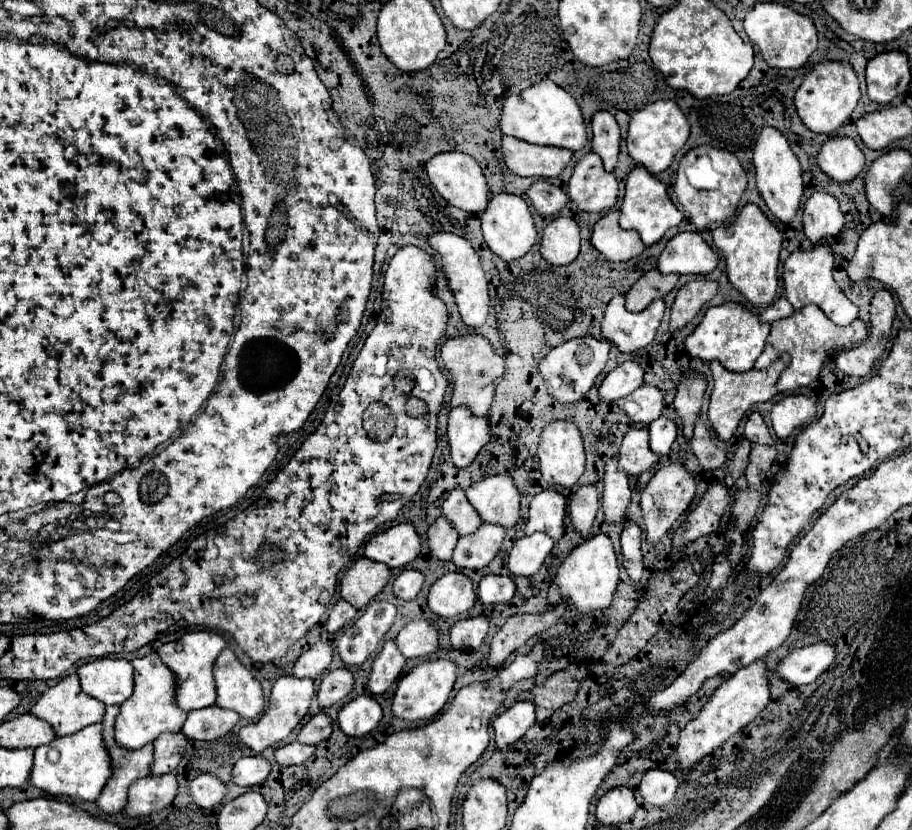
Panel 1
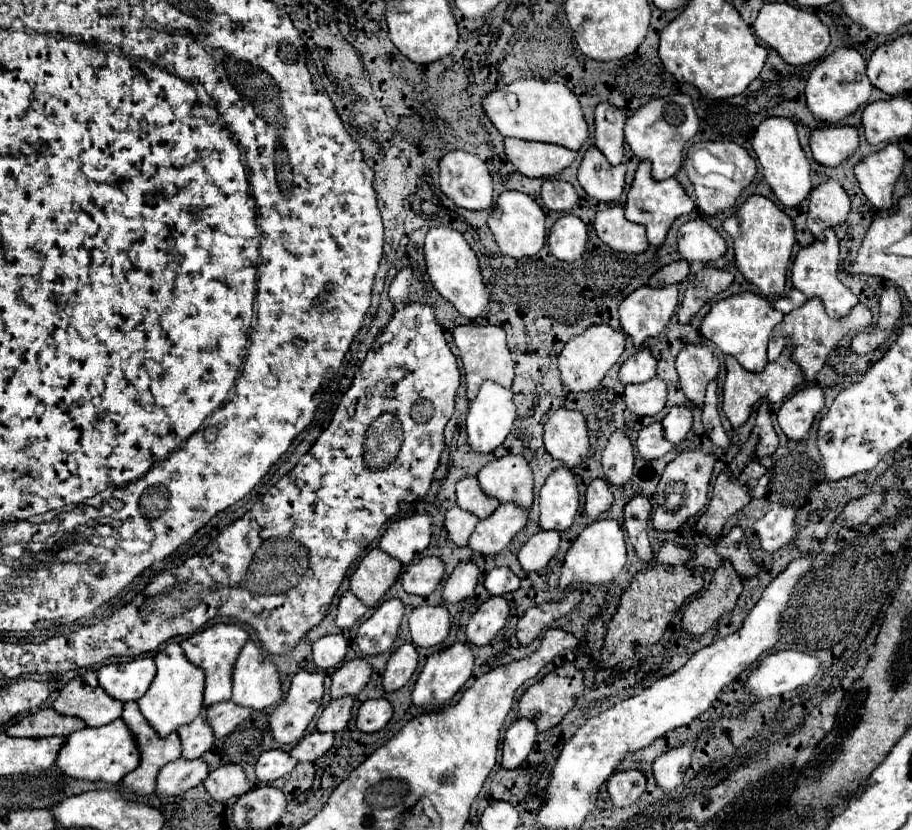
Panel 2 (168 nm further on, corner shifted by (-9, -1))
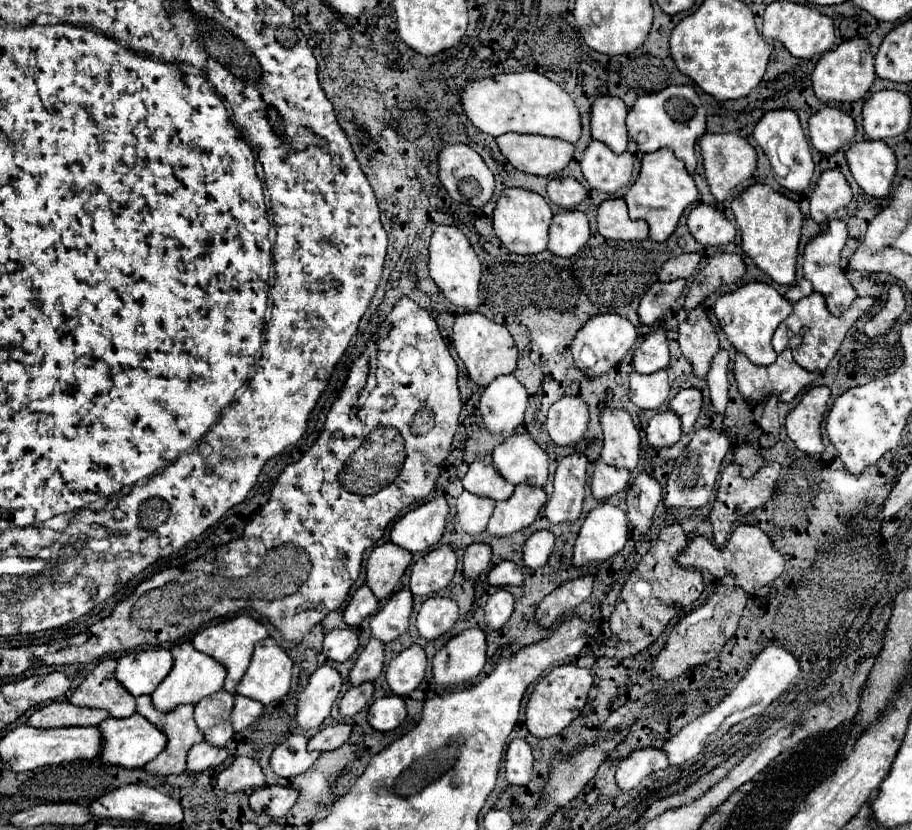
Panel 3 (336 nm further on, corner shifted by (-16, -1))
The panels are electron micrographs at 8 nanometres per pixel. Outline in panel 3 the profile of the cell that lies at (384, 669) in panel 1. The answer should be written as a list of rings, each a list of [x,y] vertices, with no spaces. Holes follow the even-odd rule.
[[[412,645],[396,655],[386,669],[386,681],[394,695],[406,697],[412,693],[422,681],[426,673],[426,653],[420,645]]]

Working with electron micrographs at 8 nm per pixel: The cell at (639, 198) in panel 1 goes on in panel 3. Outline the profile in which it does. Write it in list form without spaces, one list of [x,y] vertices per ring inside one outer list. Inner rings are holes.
[[[666,147],[654,153],[646,153],[642,157],[642,169],[632,187],[628,187],[624,199],[628,203],[628,211],[632,219],[644,219],[650,227],[650,239],[664,241],[668,239],[682,215],[682,211],[692,205],[698,197],[698,189],[694,185],[692,175],[686,171],[684,163],[672,155]]]

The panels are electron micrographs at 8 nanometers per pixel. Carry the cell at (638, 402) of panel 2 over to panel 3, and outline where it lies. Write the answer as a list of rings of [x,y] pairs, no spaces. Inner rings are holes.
[[[636,371],[630,373],[630,401],[640,409],[658,409],[668,401],[670,383],[666,371],[656,371],[650,375],[640,375]]]

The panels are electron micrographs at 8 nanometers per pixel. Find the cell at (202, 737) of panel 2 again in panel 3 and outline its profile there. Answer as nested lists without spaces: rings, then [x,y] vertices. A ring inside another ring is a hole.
[[[218,691],[216,695],[210,695],[200,703],[196,703],[194,719],[206,741],[226,745],[234,737],[230,717],[232,707],[234,707],[234,695],[228,691]]]

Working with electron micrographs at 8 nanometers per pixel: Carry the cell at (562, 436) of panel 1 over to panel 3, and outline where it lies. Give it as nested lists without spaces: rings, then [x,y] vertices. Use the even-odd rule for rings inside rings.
[[[562,397],[548,409],[546,429],[556,445],[576,445],[588,425],[588,405],[580,397]]]

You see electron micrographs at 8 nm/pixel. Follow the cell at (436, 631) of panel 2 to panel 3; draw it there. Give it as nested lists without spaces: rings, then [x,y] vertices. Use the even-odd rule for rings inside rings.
[[[430,597],[422,603],[416,627],[424,639],[438,639],[458,621],[458,605],[450,597]]]

